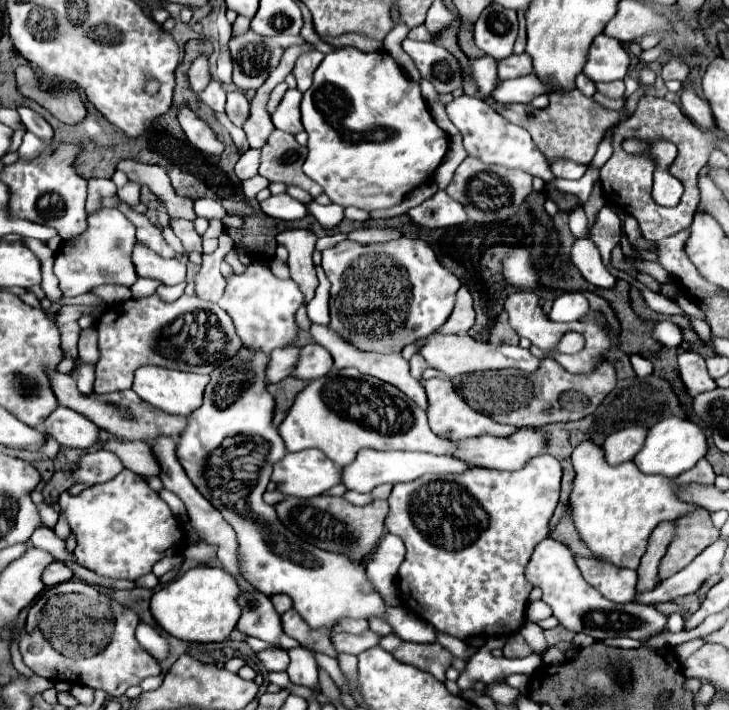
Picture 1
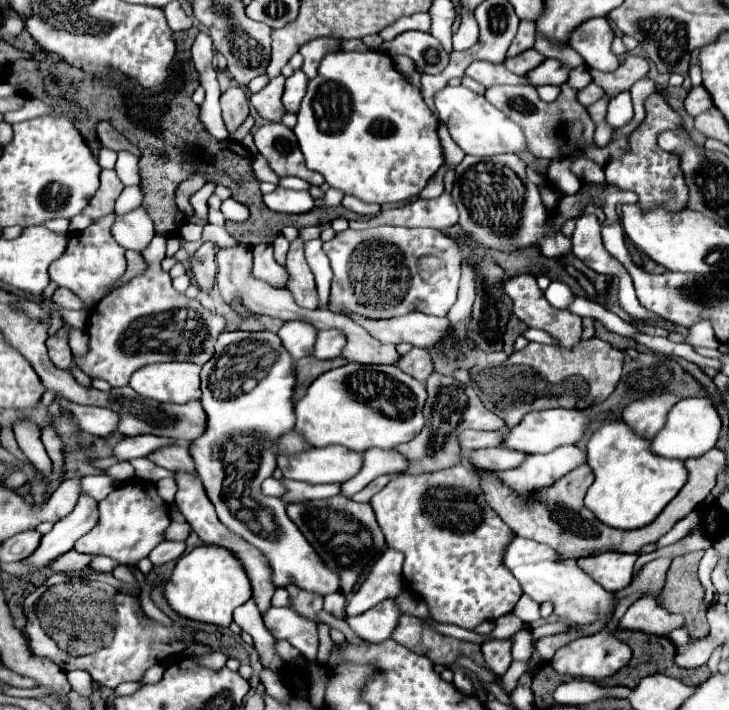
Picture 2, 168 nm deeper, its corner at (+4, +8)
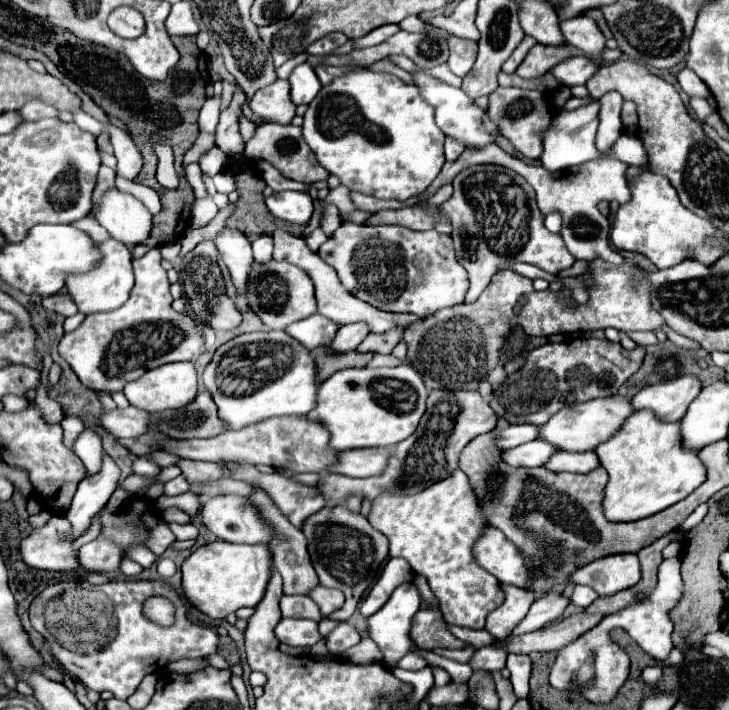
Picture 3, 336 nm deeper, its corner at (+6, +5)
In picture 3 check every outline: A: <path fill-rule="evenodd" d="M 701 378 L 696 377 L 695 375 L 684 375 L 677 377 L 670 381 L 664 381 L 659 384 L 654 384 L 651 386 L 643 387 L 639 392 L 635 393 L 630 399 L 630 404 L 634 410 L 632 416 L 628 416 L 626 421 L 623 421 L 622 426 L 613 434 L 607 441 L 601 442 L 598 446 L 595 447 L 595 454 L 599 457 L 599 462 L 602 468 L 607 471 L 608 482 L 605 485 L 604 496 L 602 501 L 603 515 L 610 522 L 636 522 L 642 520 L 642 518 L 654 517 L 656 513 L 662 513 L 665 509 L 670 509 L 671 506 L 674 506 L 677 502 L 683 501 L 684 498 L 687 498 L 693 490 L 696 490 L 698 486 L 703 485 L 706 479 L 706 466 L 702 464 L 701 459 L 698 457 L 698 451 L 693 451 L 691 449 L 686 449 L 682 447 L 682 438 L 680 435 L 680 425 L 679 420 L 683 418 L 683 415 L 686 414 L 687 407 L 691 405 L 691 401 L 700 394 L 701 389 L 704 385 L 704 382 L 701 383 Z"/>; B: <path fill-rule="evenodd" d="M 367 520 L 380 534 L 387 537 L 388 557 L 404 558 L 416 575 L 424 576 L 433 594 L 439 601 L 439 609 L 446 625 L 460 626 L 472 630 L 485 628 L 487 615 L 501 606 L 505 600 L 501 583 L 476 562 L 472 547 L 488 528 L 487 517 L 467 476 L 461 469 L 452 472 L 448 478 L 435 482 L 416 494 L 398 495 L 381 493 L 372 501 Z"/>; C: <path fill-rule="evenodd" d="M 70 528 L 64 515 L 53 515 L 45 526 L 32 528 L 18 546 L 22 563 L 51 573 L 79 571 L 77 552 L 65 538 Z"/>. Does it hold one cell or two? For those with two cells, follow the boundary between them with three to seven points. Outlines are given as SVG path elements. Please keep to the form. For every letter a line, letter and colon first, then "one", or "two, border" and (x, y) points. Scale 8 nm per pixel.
A: two, border (634, 411), (649, 409), (661, 421), (677, 422)
B: one
C: one

